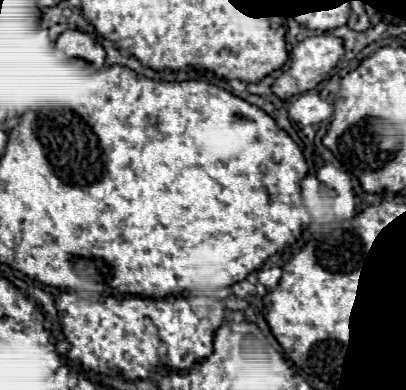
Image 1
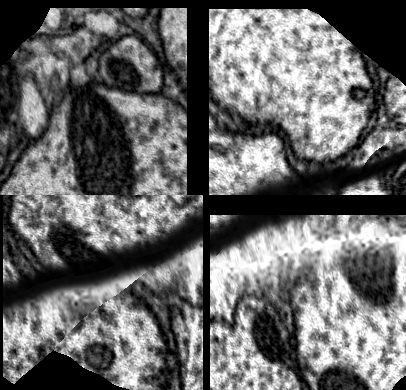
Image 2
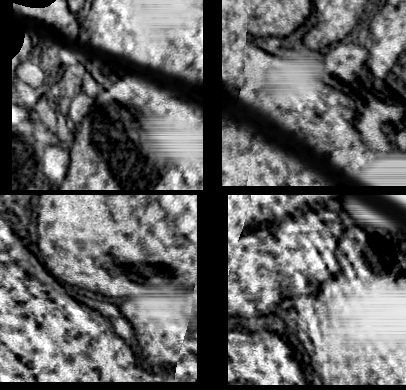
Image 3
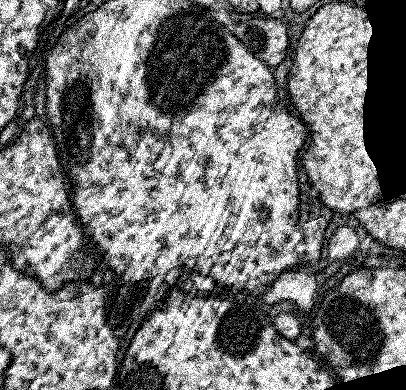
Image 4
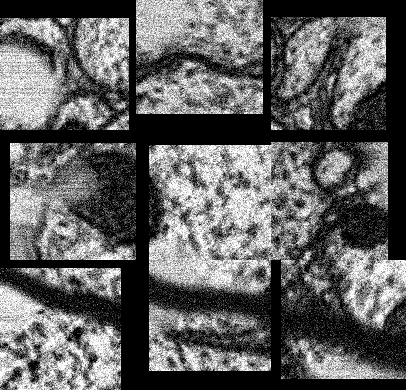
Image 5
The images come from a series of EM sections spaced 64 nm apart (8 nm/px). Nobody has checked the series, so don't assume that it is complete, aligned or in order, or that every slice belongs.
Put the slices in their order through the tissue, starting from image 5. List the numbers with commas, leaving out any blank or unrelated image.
5, 4, 2, 3, 1

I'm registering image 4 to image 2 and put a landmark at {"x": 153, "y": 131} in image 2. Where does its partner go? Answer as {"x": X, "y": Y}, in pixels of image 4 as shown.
{"x": 238, "y": 87}

